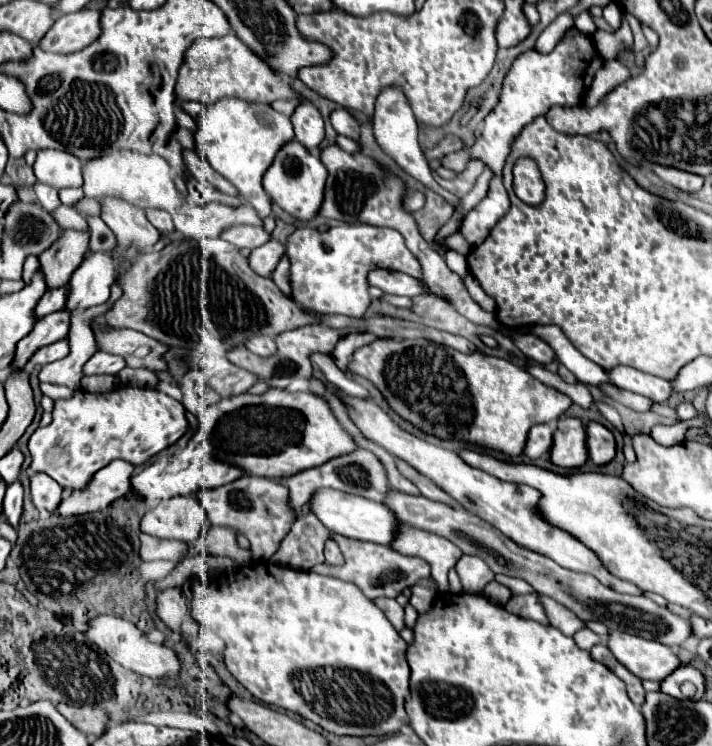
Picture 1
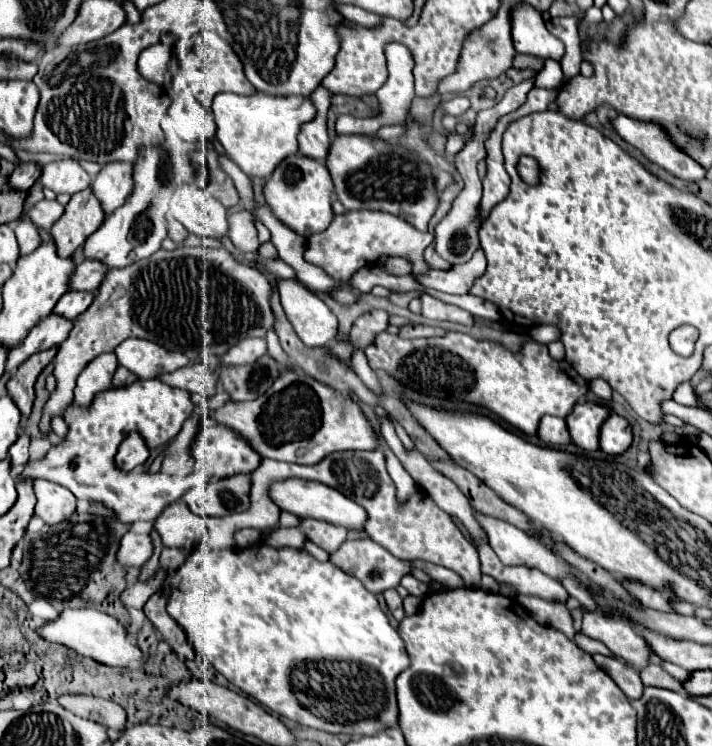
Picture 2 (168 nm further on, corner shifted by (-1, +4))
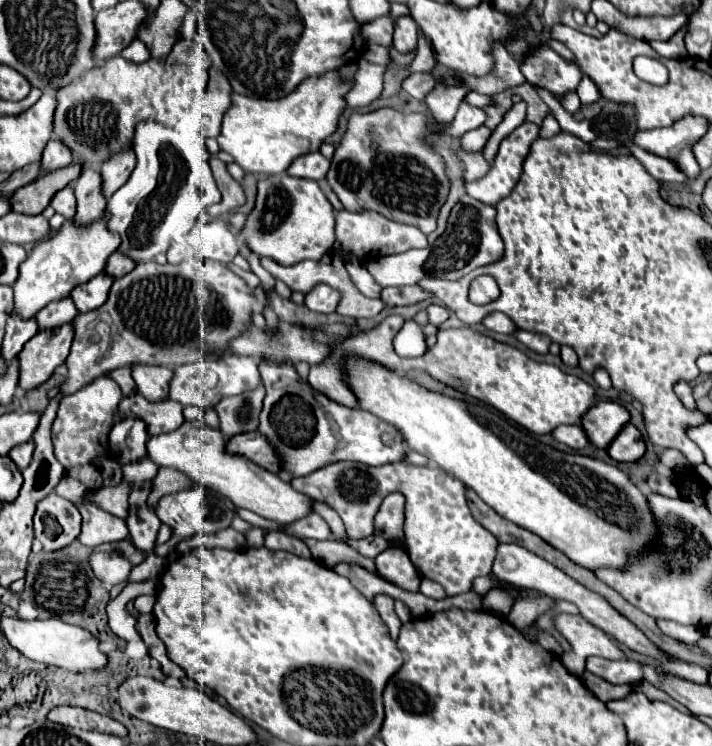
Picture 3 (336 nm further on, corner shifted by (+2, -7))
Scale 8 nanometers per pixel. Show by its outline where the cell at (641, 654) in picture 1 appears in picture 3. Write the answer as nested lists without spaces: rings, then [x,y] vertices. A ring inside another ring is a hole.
[[[560,613],[554,617],[554,627],[572,647],[572,651],[560,655],[560,661],[578,677],[584,673],[584,661],[590,655],[604,659],[626,659],[618,649],[618,643],[602,629],[588,623],[582,615]]]

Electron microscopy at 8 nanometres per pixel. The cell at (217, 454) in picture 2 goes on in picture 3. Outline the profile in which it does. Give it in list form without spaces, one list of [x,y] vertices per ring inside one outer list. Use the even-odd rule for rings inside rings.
[[[252,431],[228,439],[228,451],[248,457],[250,461],[262,465],[272,473],[278,473],[282,467],[280,455],[276,455],[276,449],[268,443],[268,439],[264,439],[260,431]]]

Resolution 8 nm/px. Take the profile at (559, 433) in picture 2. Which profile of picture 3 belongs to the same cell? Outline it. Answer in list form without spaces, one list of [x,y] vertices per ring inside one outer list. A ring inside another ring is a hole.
[[[560,425],[554,429],[552,435],[556,437],[556,441],[568,445],[574,451],[582,451],[590,445],[590,439],[588,435],[584,435],[584,429],[580,425]]]

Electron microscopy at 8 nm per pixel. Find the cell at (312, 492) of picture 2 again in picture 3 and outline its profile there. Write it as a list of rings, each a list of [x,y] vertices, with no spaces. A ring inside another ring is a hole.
[[[184,421],[180,429],[154,435],[146,441],[148,457],[158,467],[170,467],[186,477],[194,479],[206,489],[212,489],[226,499],[230,499],[236,507],[254,511],[266,519],[278,521],[282,525],[294,523],[302,519],[304,515],[312,513],[312,499],[308,495],[302,495],[292,489],[290,483],[282,481],[276,473],[266,471],[264,467],[252,463],[250,459],[244,459],[240,455],[232,455],[226,451],[226,437],[218,431],[208,427],[204,421]]]

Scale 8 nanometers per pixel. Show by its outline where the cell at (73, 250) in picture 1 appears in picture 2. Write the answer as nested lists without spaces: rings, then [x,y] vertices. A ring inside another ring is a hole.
[[[91,188],[71,196],[65,206],[65,214],[53,224],[51,236],[57,246],[57,256],[71,258],[99,226],[103,224],[105,214],[101,216],[101,204],[93,196]]]

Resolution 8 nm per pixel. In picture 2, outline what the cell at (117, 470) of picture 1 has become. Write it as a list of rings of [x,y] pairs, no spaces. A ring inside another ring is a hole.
[[[131,432],[125,436],[125,440],[119,446],[119,452],[115,456],[115,466],[123,472],[131,472],[133,468],[145,464],[149,452],[143,442],[143,438],[137,432]]]

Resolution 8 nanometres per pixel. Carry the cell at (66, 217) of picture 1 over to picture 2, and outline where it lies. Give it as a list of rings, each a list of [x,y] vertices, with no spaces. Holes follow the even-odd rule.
[[[41,200],[33,206],[33,210],[29,212],[29,218],[33,220],[35,226],[41,226],[45,230],[49,230],[55,220],[59,220],[65,212],[65,206],[61,206],[57,200]]]

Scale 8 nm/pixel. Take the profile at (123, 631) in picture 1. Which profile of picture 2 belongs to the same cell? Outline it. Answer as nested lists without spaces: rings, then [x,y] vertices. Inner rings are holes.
[[[83,608],[83,610],[65,610],[55,622],[45,624],[41,630],[41,636],[49,642],[63,644],[67,648],[73,648],[81,656],[89,656],[95,662],[107,664],[107,666],[119,666],[127,668],[133,664],[141,664],[149,660],[149,654],[143,652],[135,642],[129,640],[125,626],[115,618],[105,612],[93,610],[93,608]]]

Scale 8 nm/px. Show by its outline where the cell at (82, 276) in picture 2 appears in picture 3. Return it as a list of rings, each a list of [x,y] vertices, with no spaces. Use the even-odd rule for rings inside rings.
[[[114,251],[114,255],[110,255],[110,259],[108,259],[104,273],[112,275],[112,277],[122,277],[128,271],[132,271],[134,267],[136,267],[134,259],[128,259],[126,255],[120,255],[120,251]]]

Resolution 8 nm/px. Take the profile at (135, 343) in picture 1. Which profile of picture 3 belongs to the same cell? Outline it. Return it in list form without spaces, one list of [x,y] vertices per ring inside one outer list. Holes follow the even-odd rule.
[[[134,365],[132,367],[132,377],[136,381],[138,393],[146,397],[148,401],[168,399],[172,375],[174,371],[168,367],[158,367],[158,365]]]

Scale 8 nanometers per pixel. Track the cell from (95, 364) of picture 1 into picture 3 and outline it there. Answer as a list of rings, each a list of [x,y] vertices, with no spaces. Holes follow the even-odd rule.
[[[106,375],[94,379],[80,391],[60,399],[60,407],[52,423],[52,445],[56,459],[62,463],[66,471],[82,465],[92,465],[94,459],[110,455],[108,433],[116,423],[116,411],[120,399],[122,399],[120,387],[116,387],[116,383]]]

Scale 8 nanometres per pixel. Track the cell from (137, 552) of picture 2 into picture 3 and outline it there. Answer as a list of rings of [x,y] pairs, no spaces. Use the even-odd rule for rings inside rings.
[[[116,551],[110,553],[92,553],[92,559],[88,559],[92,573],[104,583],[106,589],[128,581],[128,575],[132,571],[132,565]]]

